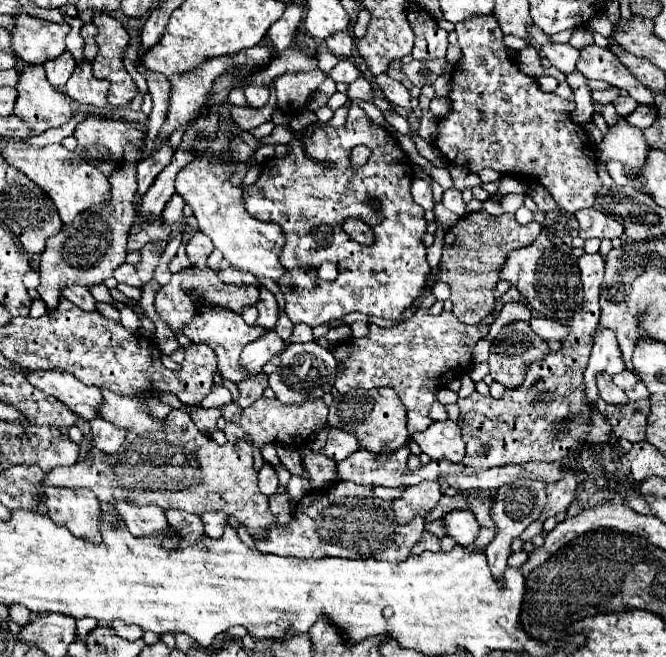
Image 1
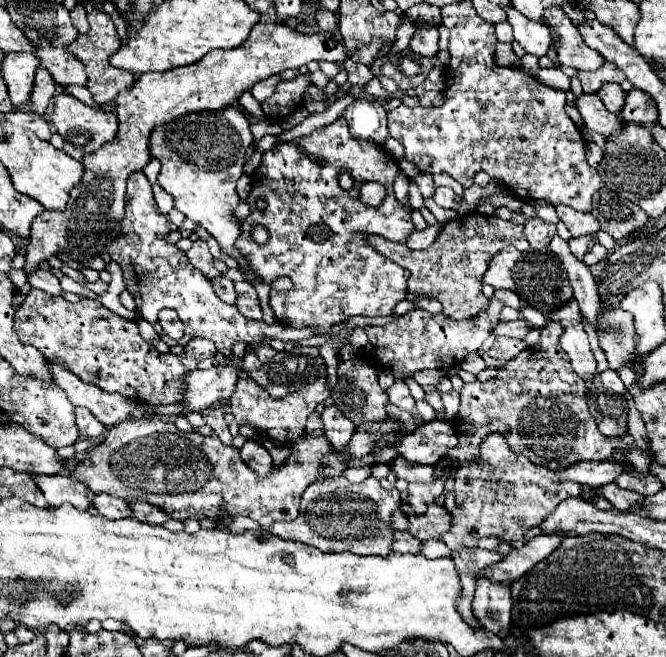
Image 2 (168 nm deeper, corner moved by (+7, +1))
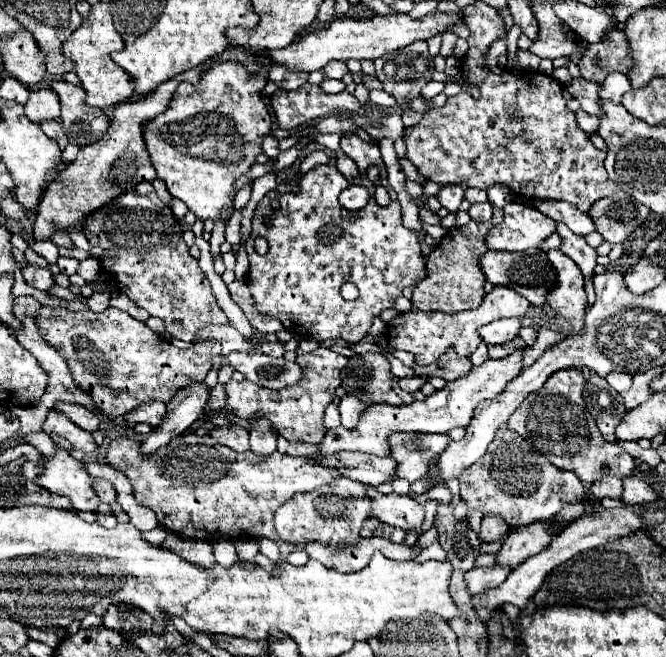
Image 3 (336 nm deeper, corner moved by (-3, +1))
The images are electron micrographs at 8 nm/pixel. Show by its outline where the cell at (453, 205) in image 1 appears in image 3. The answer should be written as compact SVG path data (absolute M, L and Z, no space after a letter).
M442 186L438 192L438 202L448 210L448 212L458 212L460 202L464 198L464 190L460 186Z

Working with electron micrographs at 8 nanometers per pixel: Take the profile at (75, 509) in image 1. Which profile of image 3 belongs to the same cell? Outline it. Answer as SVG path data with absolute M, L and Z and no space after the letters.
M56 448L54 454L42 456L42 464L26 462L22 470L34 484L54 494L68 496L76 510L96 512L100 500L92 490L94 478L86 472L86 466L64 448Z

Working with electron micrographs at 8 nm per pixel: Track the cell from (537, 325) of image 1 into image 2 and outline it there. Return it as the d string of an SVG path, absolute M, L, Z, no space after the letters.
M518 318L518 320L506 322L506 324L500 324L500 322L498 322L492 332L494 332L496 336L512 336L512 338L524 340L530 330L532 330L532 326L530 326L524 318Z

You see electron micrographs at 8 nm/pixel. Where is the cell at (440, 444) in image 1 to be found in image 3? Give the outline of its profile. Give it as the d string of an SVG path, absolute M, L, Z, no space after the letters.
M394 432L390 436L390 456L398 464L396 478L406 478L414 484L428 472L430 460L442 454L450 442L446 434Z

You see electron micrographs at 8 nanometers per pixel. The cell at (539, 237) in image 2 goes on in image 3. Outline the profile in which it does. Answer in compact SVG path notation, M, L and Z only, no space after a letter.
M550 250L548 260L558 272L558 284L550 290L548 296L548 304L552 306L556 316L552 322L548 322L548 326L552 330L564 332L564 336L580 334L586 314L584 276L580 268L560 250Z

